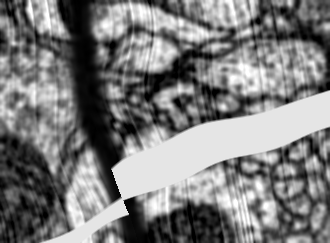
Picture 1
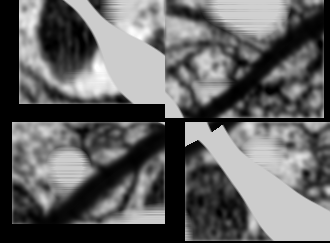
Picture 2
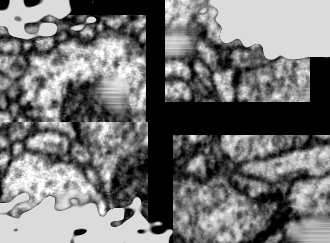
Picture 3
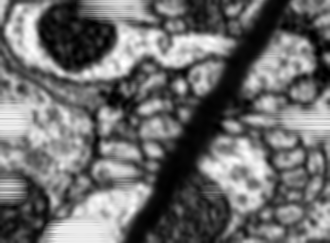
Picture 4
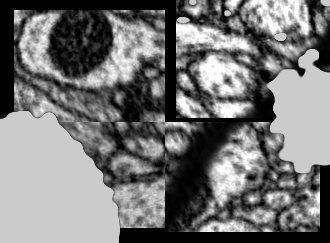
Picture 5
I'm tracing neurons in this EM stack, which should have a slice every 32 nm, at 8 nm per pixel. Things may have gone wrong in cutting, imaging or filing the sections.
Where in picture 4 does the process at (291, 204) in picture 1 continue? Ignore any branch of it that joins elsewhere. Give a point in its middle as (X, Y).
(296, 178)

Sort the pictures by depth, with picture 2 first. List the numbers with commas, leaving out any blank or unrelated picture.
2, 5, 4, 1, 3

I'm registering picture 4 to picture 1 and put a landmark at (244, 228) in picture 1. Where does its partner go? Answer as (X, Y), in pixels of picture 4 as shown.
(237, 198)

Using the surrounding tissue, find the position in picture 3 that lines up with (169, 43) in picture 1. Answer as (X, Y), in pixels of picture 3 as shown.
(301, 183)

